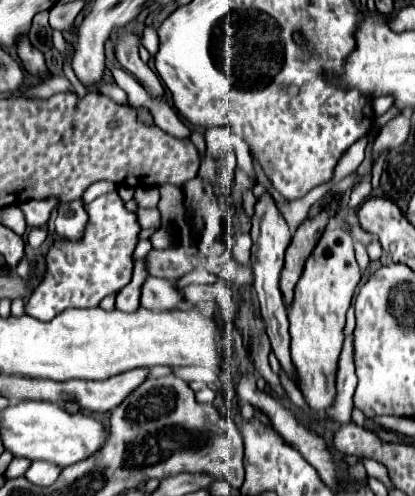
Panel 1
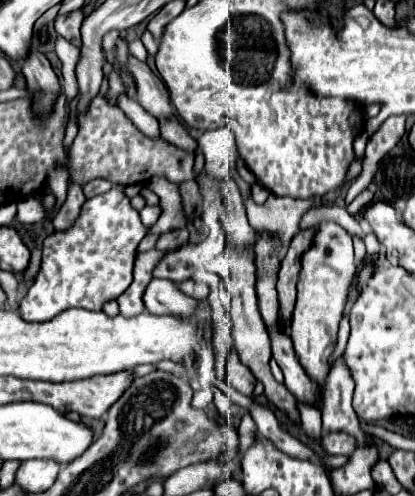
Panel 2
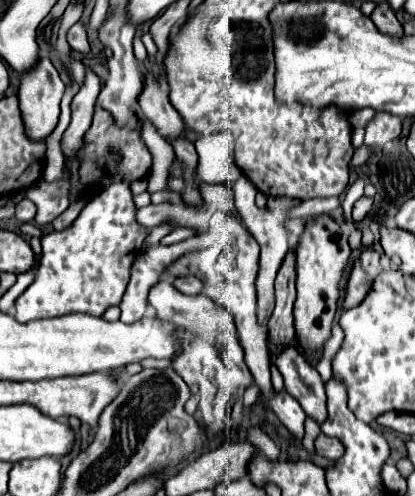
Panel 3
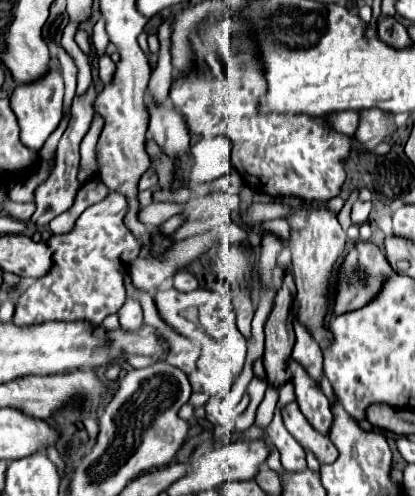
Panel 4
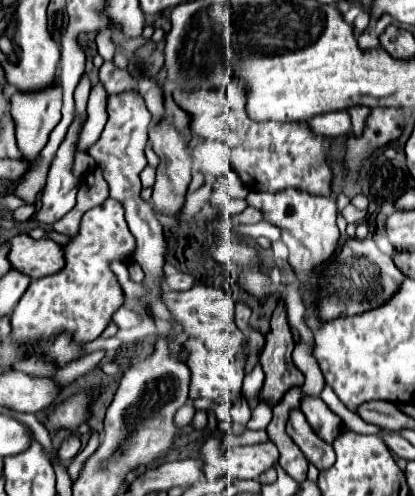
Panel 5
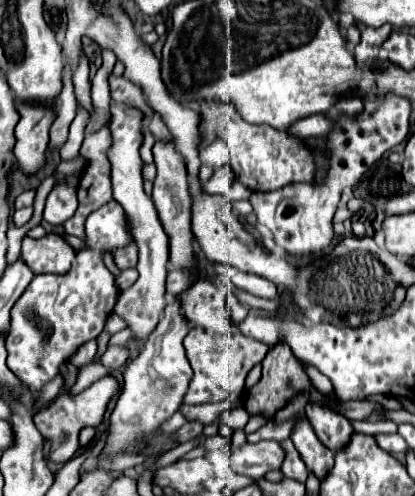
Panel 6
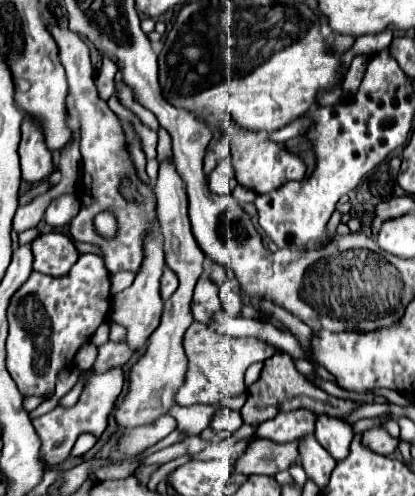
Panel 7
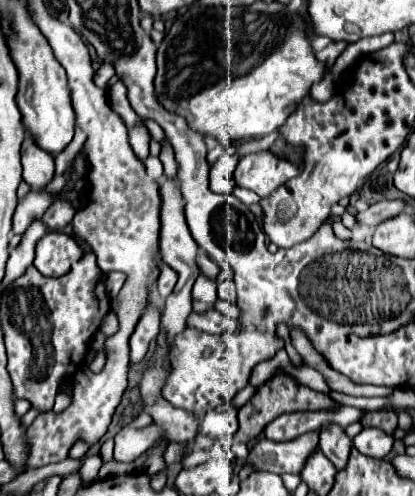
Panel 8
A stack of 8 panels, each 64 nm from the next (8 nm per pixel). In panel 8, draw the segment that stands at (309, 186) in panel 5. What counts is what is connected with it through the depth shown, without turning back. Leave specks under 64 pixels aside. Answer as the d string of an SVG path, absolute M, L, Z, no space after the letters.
M270 152L248 154L238 162L236 184L240 188L254 190L260 198L268 198L278 186L294 178L298 168L286 160L276 158Z

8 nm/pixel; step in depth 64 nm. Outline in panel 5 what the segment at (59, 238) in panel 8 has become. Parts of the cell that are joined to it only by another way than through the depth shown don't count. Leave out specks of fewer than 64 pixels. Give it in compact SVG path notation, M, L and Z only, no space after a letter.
M18 234L10 240L10 246L12 268L20 268L34 280L64 268L64 250L50 238L34 240L28 234Z

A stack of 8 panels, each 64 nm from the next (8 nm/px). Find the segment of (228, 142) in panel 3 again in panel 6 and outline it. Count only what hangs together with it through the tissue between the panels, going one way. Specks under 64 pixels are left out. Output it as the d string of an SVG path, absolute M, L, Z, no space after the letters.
M214 140L212 144L200 148L200 160L202 164L210 164L212 168L222 168L228 164L228 150L224 140Z

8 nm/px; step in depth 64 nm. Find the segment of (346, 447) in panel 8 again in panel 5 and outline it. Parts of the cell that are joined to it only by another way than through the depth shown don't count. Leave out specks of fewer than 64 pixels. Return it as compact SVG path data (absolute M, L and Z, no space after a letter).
M308 396L302 400L300 410L304 412L312 430L320 438L324 438L324 442L332 444L332 440L336 440L336 432L340 432L340 424L344 424L344 422L322 400L314 400Z

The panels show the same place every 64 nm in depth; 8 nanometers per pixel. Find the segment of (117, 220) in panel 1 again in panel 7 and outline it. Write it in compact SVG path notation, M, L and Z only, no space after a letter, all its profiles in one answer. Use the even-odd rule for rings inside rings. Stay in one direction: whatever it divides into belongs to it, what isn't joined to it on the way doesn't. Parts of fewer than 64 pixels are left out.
M102 212L94 218L94 226L98 230L98 234L102 236L112 236L112 232L116 232L116 220L110 212ZM80 254L66 276L52 278L30 274L8 304L10 376L22 396L52 398L56 376L62 368L74 366L78 348L90 340L96 328L110 316L110 280L98 254Z

